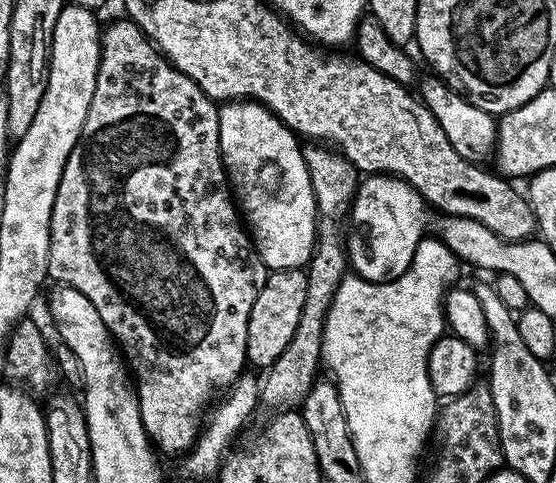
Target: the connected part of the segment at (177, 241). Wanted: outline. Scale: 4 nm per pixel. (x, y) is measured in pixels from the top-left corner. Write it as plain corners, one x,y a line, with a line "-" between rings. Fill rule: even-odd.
122,17
102,28
101,66
97,72
95,95
91,95
91,105
83,123
83,131
63,167
59,191
55,195
55,207
51,211
48,276
52,280
54,277
57,285
75,287
75,291
91,299
95,311
99,311
99,319
103,319
103,323
109,328
110,335
117,342
135,378
145,434
162,454
165,452
184,455
197,442
207,406
218,394
228,390
246,368
247,323
251,319
251,307
255,307
255,299
259,299
259,291
263,291
267,270
243,224
243,218
227,184
227,174
221,164
218,106
206,93
200,92
193,81
183,75
183,71
166,67
164,64
149,65
152,61
161,60
161,52
156,45
129,18

